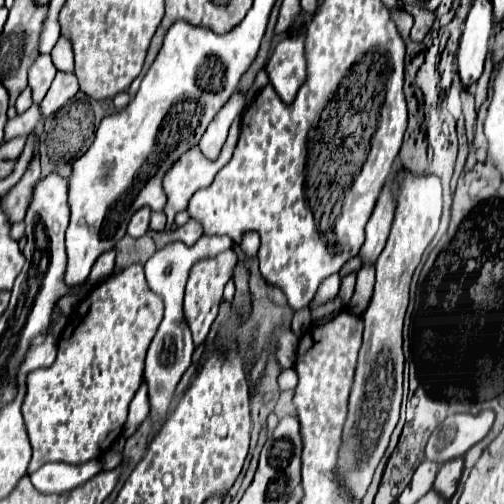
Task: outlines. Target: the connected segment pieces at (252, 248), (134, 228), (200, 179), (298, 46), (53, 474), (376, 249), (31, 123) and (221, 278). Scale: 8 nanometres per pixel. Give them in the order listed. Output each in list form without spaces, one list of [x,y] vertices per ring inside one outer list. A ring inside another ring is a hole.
[[[251,230],[251,232],[245,232],[245,234],[243,234],[243,238],[241,238],[241,242],[237,244],[237,248],[239,248],[239,250],[243,250],[247,256],[251,256],[251,258],[257,258],[259,244],[261,244],[261,240],[259,240],[259,234],[257,234],[255,230]]]
[[[145,206],[145,208],[139,208],[131,220],[129,220],[129,226],[127,226],[127,234],[133,236],[133,238],[139,238],[143,236],[147,230],[149,230],[149,214],[151,210]]]
[[[241,116],[237,117],[232,123],[226,142],[221,150],[219,158],[216,161],[213,162],[213,160],[205,158],[205,156],[203,156],[203,152],[199,150],[199,146],[195,146],[195,148],[189,148],[185,154],[181,154],[181,158],[177,160],[177,164],[173,164],[173,166],[165,172],[165,176],[163,176],[163,190],[165,190],[165,194],[167,194],[165,214],[167,214],[167,224],[169,224],[169,226],[173,224],[173,216],[175,216],[177,212],[181,212],[181,210],[185,210],[185,208],[187,208],[187,202],[189,202],[189,198],[193,196],[193,192],[197,192],[199,188],[209,186],[209,184],[213,182],[215,174],[217,174],[217,172],[219,172],[219,170],[221,170],[221,168],[229,162],[238,142],[240,130]]]
[[[305,34],[287,36],[285,40],[281,40],[275,46],[275,50],[265,66],[273,88],[287,102],[293,102],[297,88],[305,82],[305,76],[307,76],[303,42],[305,42]]]
[[[95,460],[85,462],[85,464],[65,464],[65,462],[49,462],[43,464],[37,472],[30,475],[33,486],[43,492],[43,494],[63,494],[73,490],[75,486],[83,484],[85,480],[89,480],[91,476],[95,476],[101,466],[93,466],[97,464]]]
[[[385,184],[377,204],[375,204],[375,210],[365,226],[365,242],[359,250],[359,256],[363,260],[363,264],[375,264],[375,260],[379,258],[383,246],[385,246],[385,240],[387,240],[387,234],[389,234],[389,228],[391,228],[391,222],[393,222],[393,210],[395,210],[395,204],[393,204],[393,196],[389,192],[389,184]]]
[[[33,104],[27,112],[15,116],[13,120],[7,122],[7,128],[5,128],[5,140],[11,140],[15,136],[27,136],[35,126],[37,122],[43,118],[41,114],[41,106],[39,104]]]
[[[229,248],[229,250],[221,252],[219,256],[197,262],[195,268],[189,274],[183,312],[185,312],[185,320],[187,320],[189,328],[191,328],[193,342],[196,347],[201,346],[205,342],[205,338],[207,338],[207,332],[209,332],[209,328],[211,328],[215,316],[217,316],[219,304],[223,300],[223,288],[231,280],[235,266],[237,266],[237,254],[235,254],[233,248]]]

